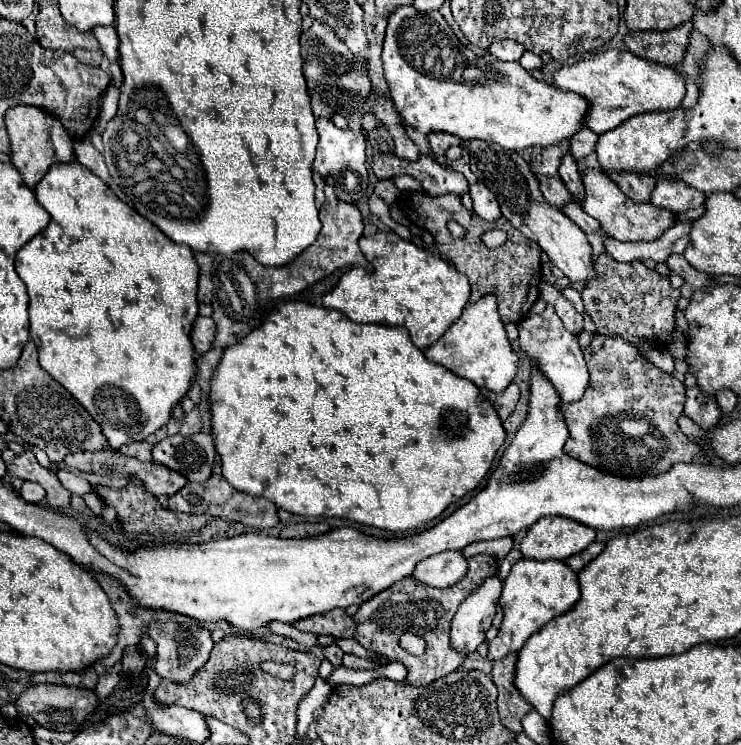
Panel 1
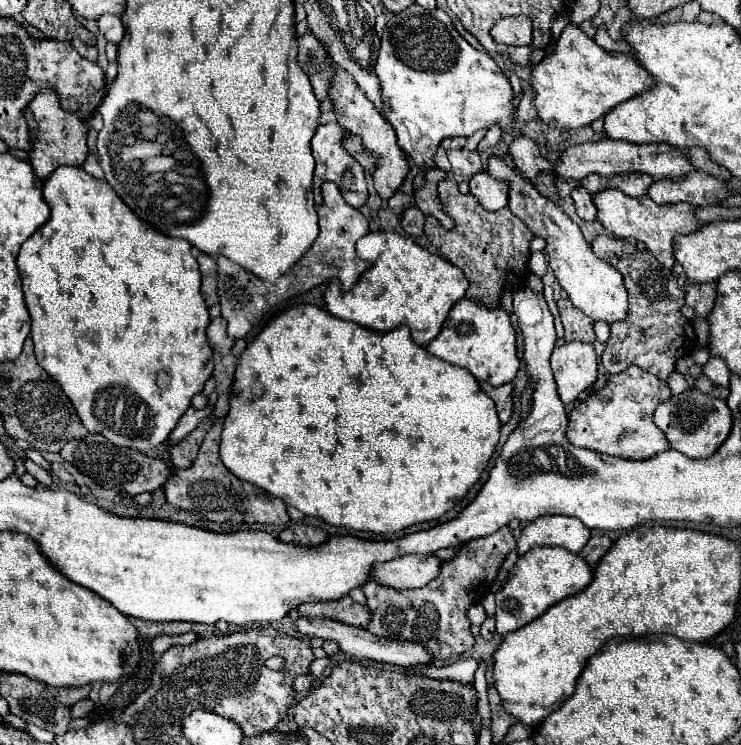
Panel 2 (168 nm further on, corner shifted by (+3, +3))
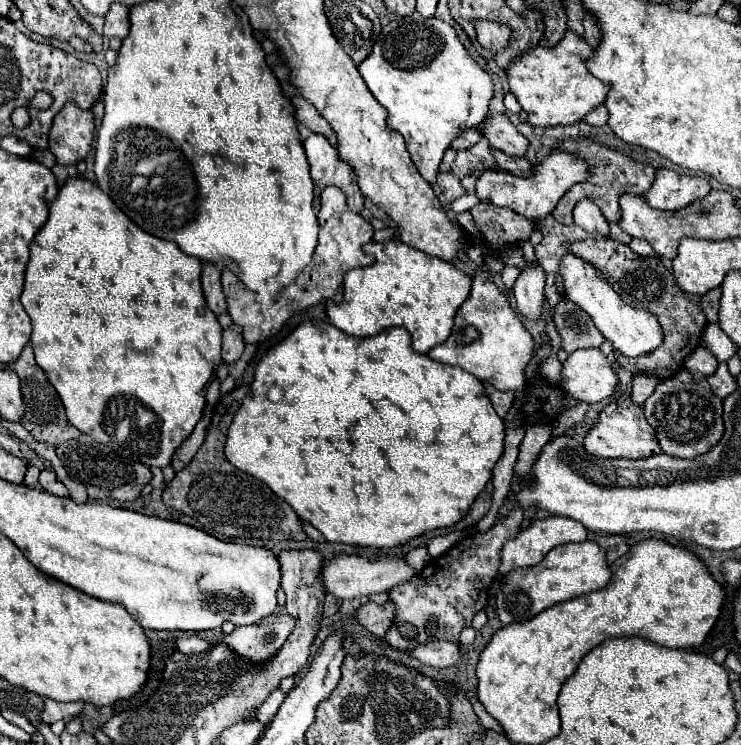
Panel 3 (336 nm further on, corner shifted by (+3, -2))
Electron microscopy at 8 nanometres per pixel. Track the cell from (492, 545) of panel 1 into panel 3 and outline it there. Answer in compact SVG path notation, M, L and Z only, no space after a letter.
M417 547L406 554L406 561L416 572L420 572L431 561L431 557L426 547Z

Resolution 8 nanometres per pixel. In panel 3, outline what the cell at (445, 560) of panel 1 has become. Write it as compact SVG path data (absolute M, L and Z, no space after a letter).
M337 555L323 565L323 585L325 589L339 599L357 599L369 597L373 593L389 593L393 587L411 581L415 577L415 569L407 565L403 557L363 557L363 555Z

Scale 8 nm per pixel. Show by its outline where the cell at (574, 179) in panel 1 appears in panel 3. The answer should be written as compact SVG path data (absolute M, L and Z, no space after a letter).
M581 199L575 205L575 209L573 209L573 221L581 229L585 229L587 233L595 233L595 235L603 235L603 237L609 233L607 219L603 217L601 209L593 201L589 201L589 199Z

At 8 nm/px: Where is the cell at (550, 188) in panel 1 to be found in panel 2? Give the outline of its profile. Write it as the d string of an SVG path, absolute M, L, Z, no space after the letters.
M517 136L511 140L509 154L513 158L513 164L521 172L525 172L527 178L535 178L541 170L551 172L551 168L553 168L553 164L541 156L539 146L531 138L525 138L525 136Z

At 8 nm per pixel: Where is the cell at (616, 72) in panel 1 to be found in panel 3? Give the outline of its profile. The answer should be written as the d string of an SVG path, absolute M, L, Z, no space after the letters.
M569 29L557 47L545 49L539 45L537 49L525 53L519 61L513 61L507 71L509 87L521 103L523 111L529 115L529 123L533 127L575 125L583 121L585 115L595 107L605 103L611 87L591 75L591 71L587 69L591 55L593 47Z

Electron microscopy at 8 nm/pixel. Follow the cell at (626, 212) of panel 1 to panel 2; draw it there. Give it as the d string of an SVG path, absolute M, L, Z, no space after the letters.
M603 190L593 196L595 206L597 206L597 220L617 238L631 238L631 240L641 240L645 242L647 250L657 256L657 260L665 268L673 268L675 258L673 258L673 238L677 234L691 234L701 230L705 226L695 218L697 206L693 204L655 204L649 196L639 196L631 198L627 194L621 194L619 190Z

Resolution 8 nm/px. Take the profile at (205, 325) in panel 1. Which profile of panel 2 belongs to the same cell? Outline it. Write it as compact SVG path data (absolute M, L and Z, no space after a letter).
M225 318L211 320L211 324L207 328L207 336L209 336L209 344L215 352L219 352L219 354L229 354L231 352L231 346L233 346L235 338L229 338Z

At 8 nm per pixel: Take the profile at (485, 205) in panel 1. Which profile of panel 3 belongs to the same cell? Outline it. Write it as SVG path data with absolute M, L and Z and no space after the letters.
M555 151L535 165L531 177L517 177L509 171L483 171L483 175L477 179L475 193L485 203L489 201L497 207L509 207L515 213L534 221L541 220L551 213L557 201L563 197L563 193L571 189L571 185L577 185L587 177L589 177L587 161L581 161L581 157L571 155L567 151Z

